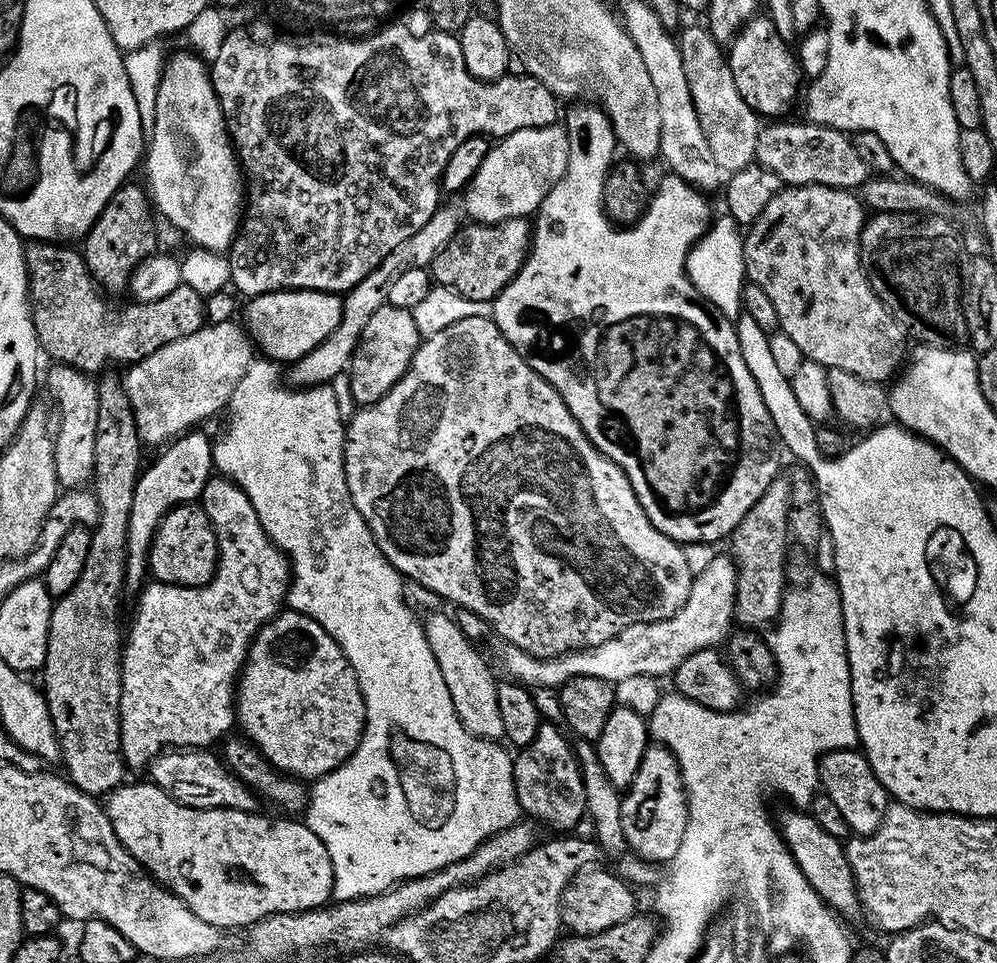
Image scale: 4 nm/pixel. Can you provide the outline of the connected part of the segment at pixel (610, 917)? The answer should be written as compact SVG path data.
M601 866L581 868L574 879L564 888L560 899L560 919L569 933L578 936L598 934L626 922L626 918L637 915L636 896L633 885L620 879L615 871L607 872Z

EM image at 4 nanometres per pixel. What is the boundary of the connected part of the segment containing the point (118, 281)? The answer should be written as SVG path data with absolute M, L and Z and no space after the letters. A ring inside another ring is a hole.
M126 182L106 202L102 214L82 237L82 255L88 273L105 293L120 292L129 287L136 267L157 251L154 205L149 193L133 182Z

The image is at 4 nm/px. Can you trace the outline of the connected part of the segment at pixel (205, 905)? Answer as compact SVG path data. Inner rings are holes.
M125 782L113 792L108 793L106 797L106 811L110 822L114 826L114 834L118 834L118 842L126 846L128 853L137 860L147 872L155 878L159 884L169 888L198 918L204 922L210 922L221 930L227 928L247 929L253 924L257 924L262 918L273 916L279 912L307 912L310 908L323 908L333 899L332 880L334 879L334 870L330 862L330 854L326 854L326 846L322 846L322 838L310 830L307 823L298 821L296 818L280 818L284 820L271 820L268 816L260 816L256 812L243 812L242 810L230 810L229 808L191 808L185 804L178 803L170 794L166 794L157 784L145 782L145 784L131 784Z

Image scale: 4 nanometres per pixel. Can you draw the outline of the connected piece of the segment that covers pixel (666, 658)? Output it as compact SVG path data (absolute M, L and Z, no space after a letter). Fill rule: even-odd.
M718 552L712 557L709 565L700 574L693 577L690 595L683 603L682 610L676 611L670 618L658 622L634 623L620 631L614 638L607 639L606 642L599 643L596 647L582 648L578 651L568 652L566 655L552 656L549 659L538 659L537 656L530 655L518 647L505 645L502 658L507 671L505 673L526 686L553 689L559 688L572 677L580 676L602 678L603 681L615 684L630 677L655 676L662 678L664 674L665 676L671 675L690 654L700 649L715 647L719 645L719 641L721 643L727 637L735 615L736 584L735 561L730 559L729 555L727 558L723 552Z

